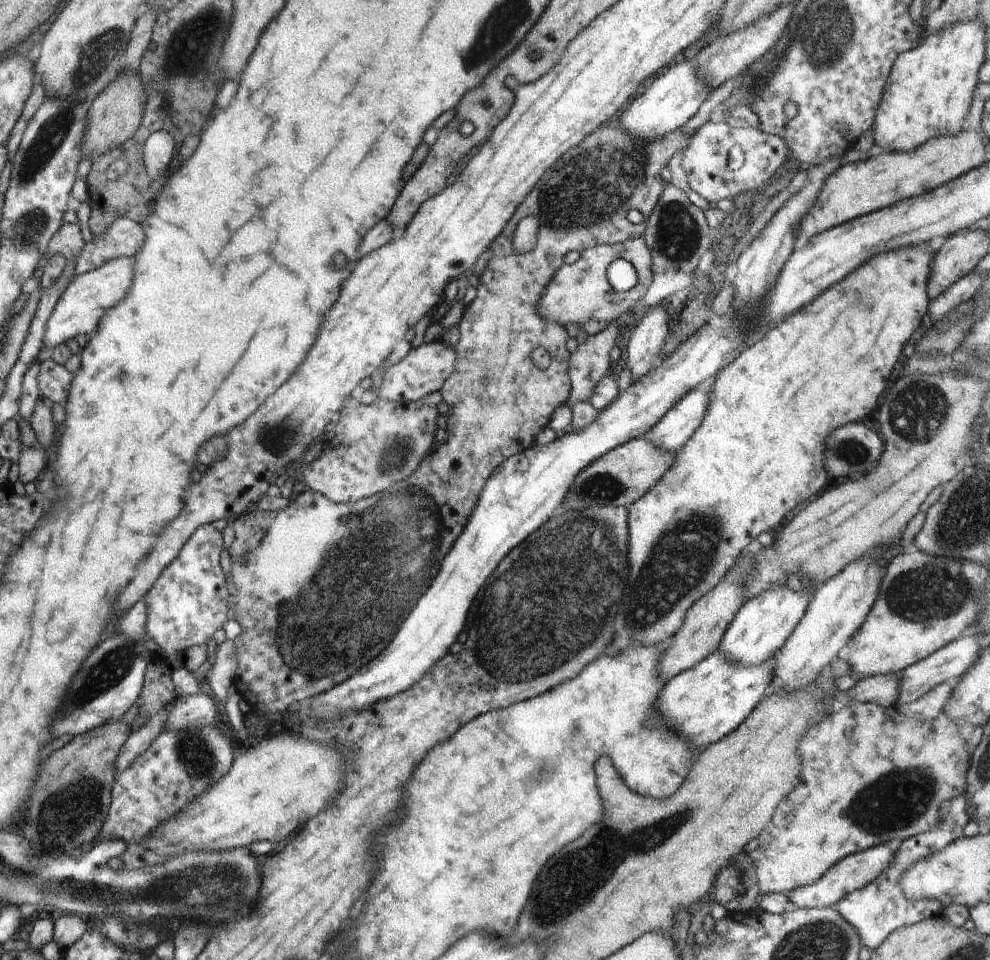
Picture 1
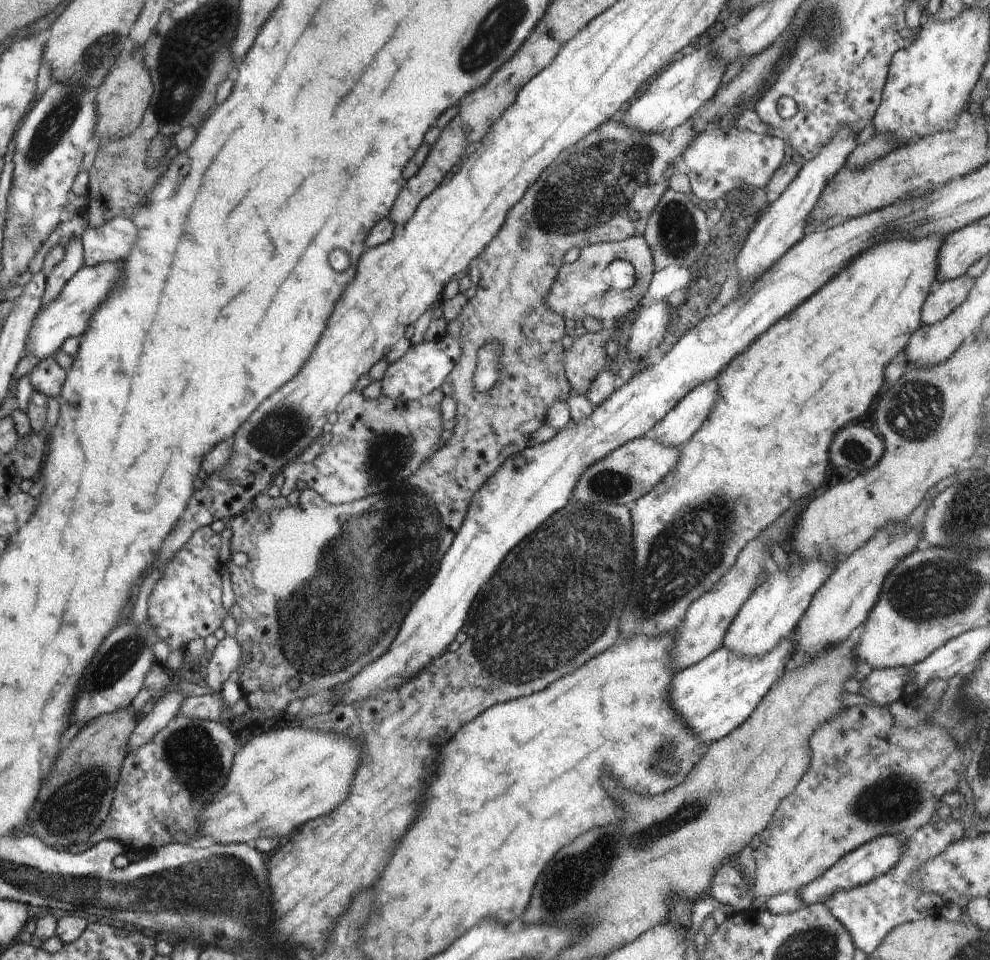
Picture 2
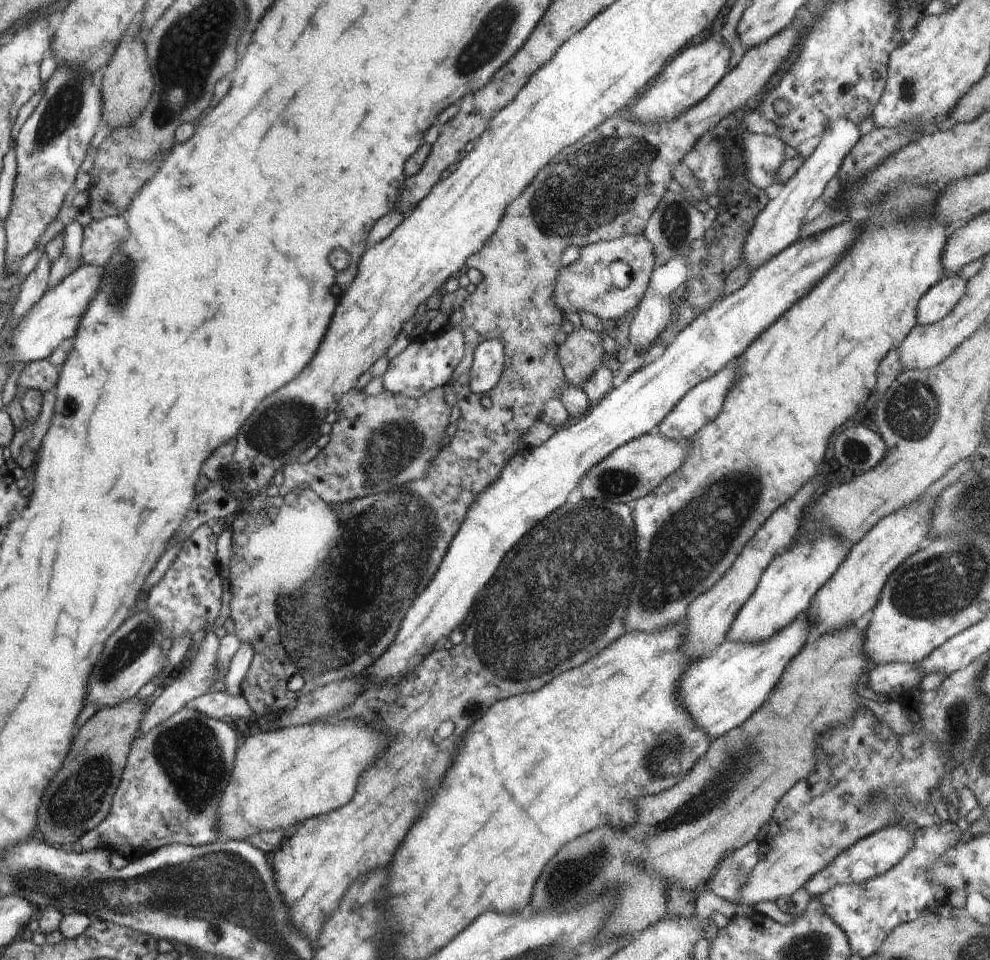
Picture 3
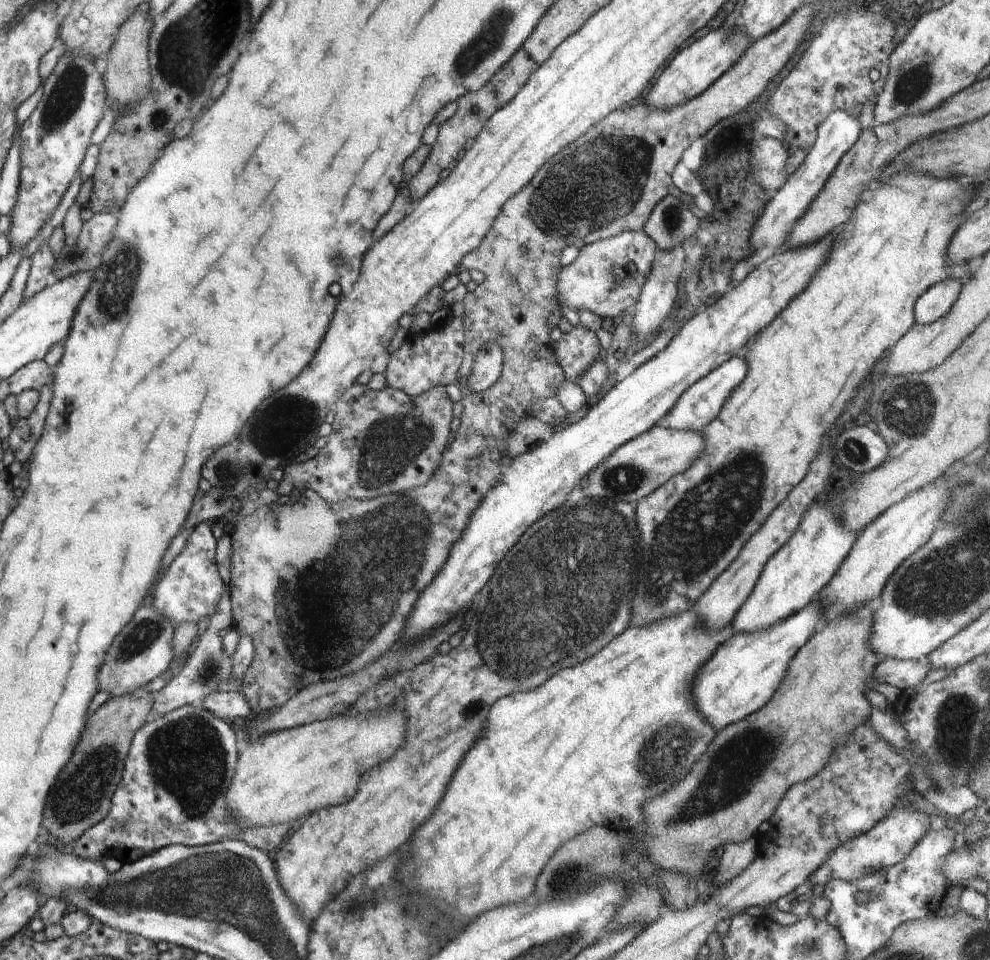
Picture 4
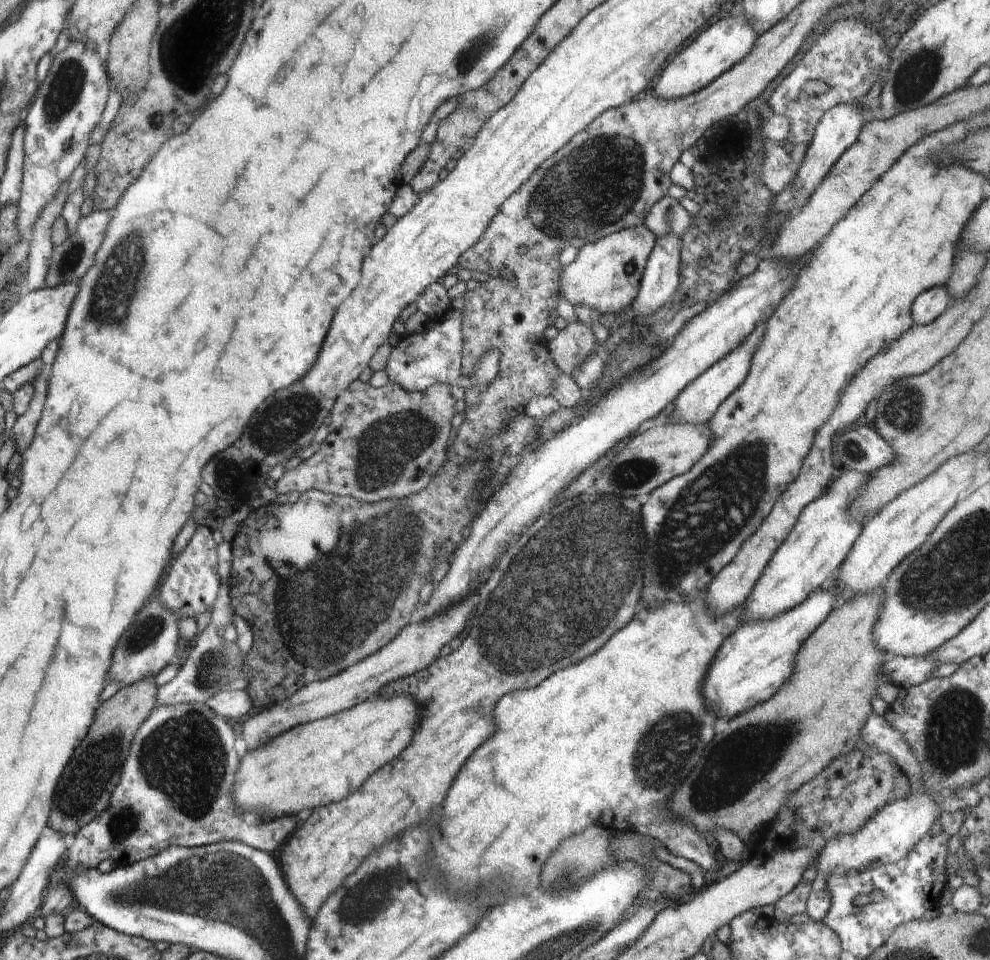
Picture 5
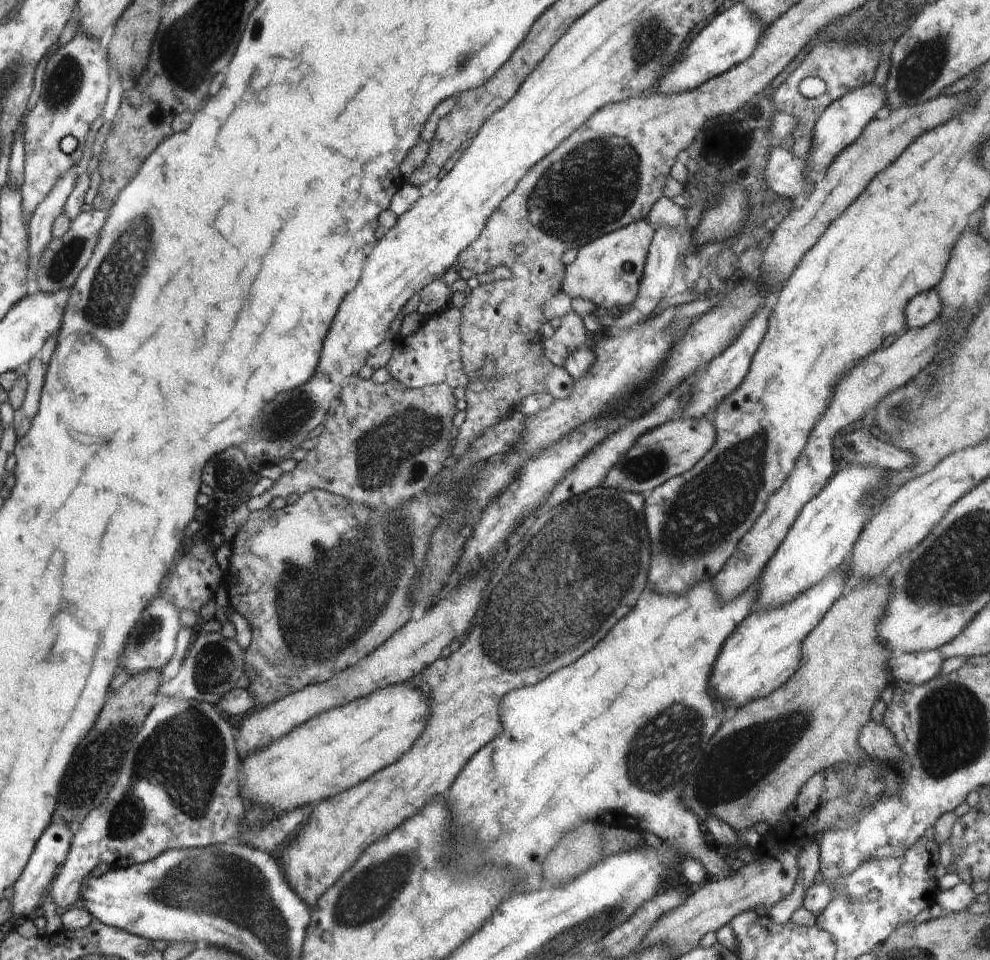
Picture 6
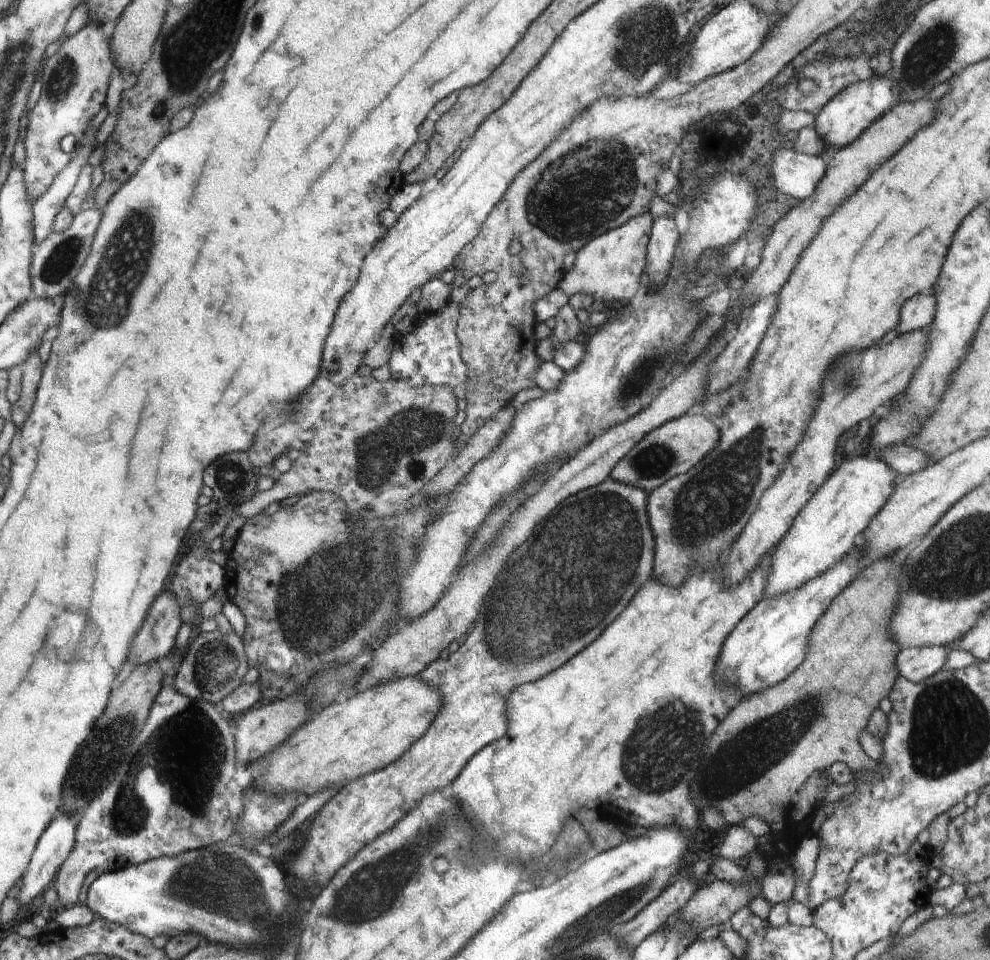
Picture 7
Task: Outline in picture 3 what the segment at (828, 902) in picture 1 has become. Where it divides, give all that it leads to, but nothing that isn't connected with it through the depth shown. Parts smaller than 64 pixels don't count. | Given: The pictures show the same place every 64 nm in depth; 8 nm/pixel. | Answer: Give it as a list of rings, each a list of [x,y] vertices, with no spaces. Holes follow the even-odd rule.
[[[891,825],[859,840],[852,847],[841,852],[826,868],[817,872],[805,884],[804,889],[808,891],[811,897],[822,896],[836,885],[865,883],[868,879],[888,872],[912,848],[915,839],[913,836],[916,829],[917,827],[912,830],[909,827],[902,827],[901,825]]]

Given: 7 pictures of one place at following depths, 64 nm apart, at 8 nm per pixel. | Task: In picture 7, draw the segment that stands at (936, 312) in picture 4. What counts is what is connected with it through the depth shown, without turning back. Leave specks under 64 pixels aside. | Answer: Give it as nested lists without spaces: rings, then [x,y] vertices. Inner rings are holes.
[[[932,291],[911,296],[902,305],[896,330],[899,333],[926,330],[933,323],[936,311],[937,300]]]

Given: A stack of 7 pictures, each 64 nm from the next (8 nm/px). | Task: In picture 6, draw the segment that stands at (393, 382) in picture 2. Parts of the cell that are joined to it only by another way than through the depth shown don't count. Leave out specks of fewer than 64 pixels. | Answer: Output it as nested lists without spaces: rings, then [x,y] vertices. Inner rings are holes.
[[[450,305],[444,312],[432,315],[423,322],[418,331],[409,336],[400,336],[386,368],[395,381],[408,388],[423,390],[426,386],[444,383],[450,388],[463,386],[470,381],[461,361],[461,310]]]

